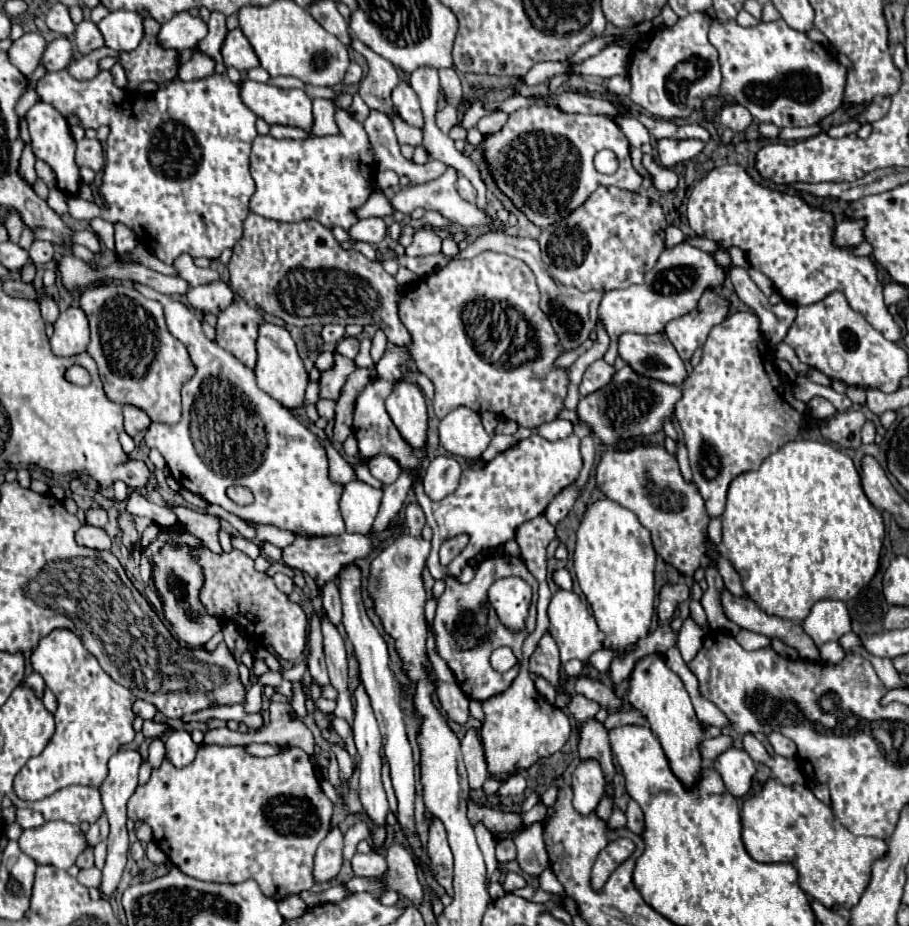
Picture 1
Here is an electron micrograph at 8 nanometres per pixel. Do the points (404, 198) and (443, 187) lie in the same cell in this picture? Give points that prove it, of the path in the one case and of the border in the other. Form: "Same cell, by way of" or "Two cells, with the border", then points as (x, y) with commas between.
Same cell, by way of (427, 191)

